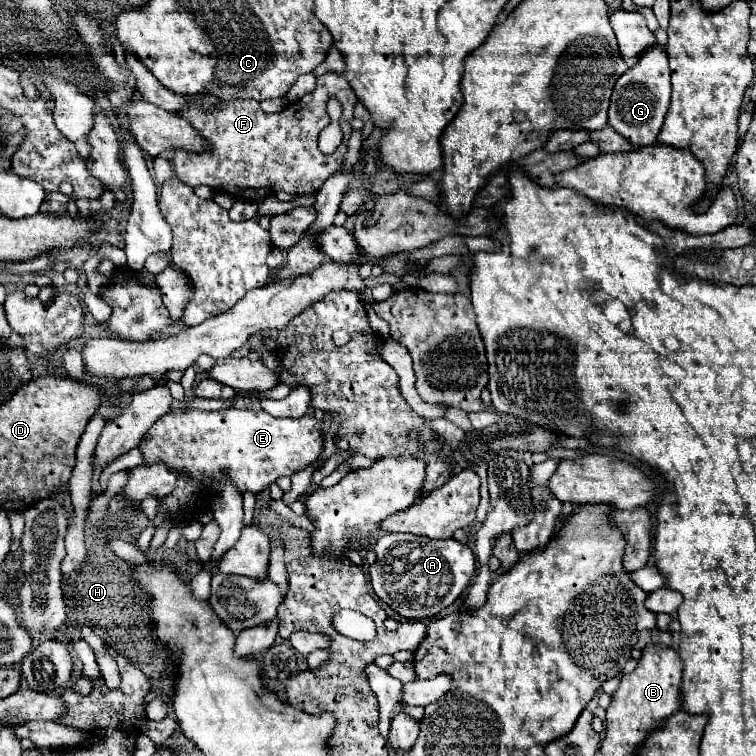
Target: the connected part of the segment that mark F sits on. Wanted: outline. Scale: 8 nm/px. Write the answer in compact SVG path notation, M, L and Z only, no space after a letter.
M324 73L322 77L318 77L316 89L312 93L304 95L300 101L288 105L280 113L264 113L260 109L260 103L252 99L224 101L220 111L190 109L180 113L192 123L192 127L200 131L200 135L210 143L212 149L200 155L176 151L176 177L190 187L208 185L246 201L260 201L262 189L268 189L270 193L286 191L292 195L316 193L324 185L324 181L340 169L346 153L346 143L342 143L332 155L324 155L316 143L318 133L330 123L330 117L326 113L326 103L330 97L336 97L342 103L342 139L350 139L350 121L354 117L352 113L356 97L348 81L344 81L344 77L336 73Z

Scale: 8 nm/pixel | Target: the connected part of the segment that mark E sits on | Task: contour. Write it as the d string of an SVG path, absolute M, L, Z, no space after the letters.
M188 409L186 413L166 413L162 415L146 433L146 437L140 441L140 449L144 453L144 463L156 463L156 461L164 461L166 465L170 465L172 469L178 471L188 471L192 473L192 477L180 477L178 487L172 495L160 499L160 513L154 521L154 527L158 527L162 523L164 517L168 519L182 519L184 523L196 521L206 505L214 503L214 491L208 491L208 485L212 485L212 489L216 489L216 483L222 477L222 469L226 467L232 481L240 487L240 491L252 491L252 493L260 493L262 489L266 489L270 483L274 483L278 477L282 475L292 475L296 471L302 471L310 465L318 465L322 449L324 449L324 429L322 423L312 417L312 415L304 415L300 419L288 419L288 417L272 417L266 411L258 409L258 411L250 411L250 409L224 409L224 411L192 411Z

